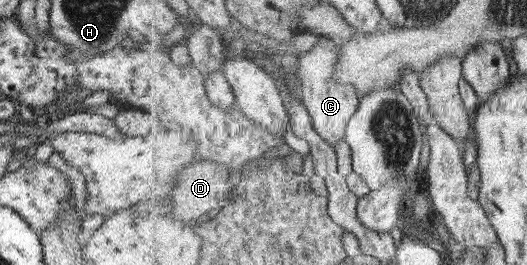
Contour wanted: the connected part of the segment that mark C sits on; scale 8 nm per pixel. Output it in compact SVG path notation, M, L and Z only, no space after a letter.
M320 38L309 51L299 55L299 79L303 104L314 124L316 133L332 146L345 141L347 127L360 105L360 95L354 84L335 81L337 65L341 59L341 42L334 38Z

